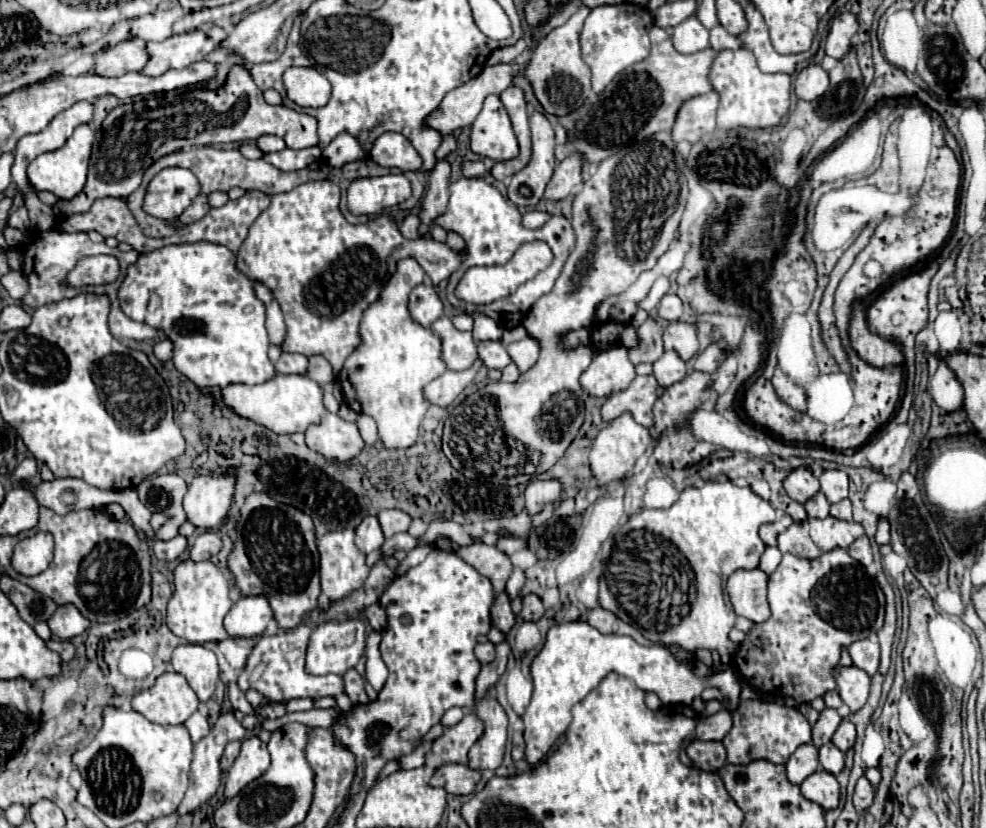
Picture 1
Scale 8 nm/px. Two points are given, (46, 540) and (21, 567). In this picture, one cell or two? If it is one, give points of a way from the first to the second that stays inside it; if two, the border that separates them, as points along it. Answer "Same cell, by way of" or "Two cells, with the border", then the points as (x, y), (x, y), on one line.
Same cell, by way of (33, 554)

